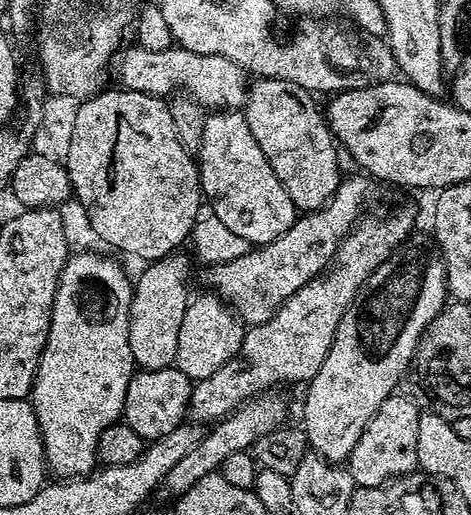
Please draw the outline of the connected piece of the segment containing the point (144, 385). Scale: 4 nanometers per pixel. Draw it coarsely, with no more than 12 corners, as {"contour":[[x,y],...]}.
{"contour":[[176,367],[134,372],[124,424],[146,443],[189,417],[194,382]]}

